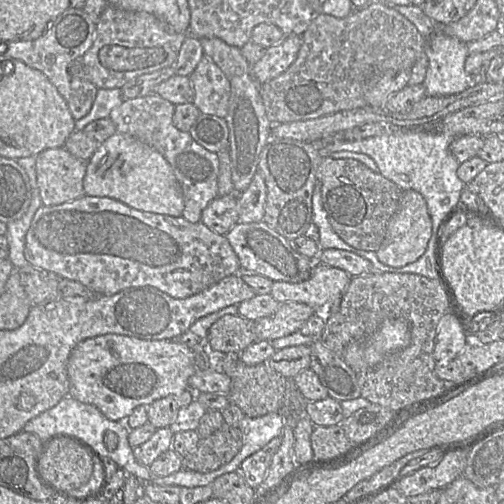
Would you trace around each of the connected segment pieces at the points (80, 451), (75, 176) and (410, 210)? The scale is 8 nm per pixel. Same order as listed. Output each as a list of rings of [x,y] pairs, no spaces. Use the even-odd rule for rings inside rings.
[[[57,437],[42,448],[36,470],[52,488],[75,490],[92,474],[92,449],[72,437]]]
[[[64,147],[36,155],[36,179],[43,206],[54,206],[84,195],[87,161],[76,158]]]
[[[415,190],[402,191],[400,206],[389,220],[385,239],[376,251],[377,258],[385,265],[400,268],[418,260],[425,252],[432,233],[432,220],[425,198]]]

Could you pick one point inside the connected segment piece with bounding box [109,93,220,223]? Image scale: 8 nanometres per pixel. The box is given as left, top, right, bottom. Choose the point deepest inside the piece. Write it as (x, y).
(149, 119)

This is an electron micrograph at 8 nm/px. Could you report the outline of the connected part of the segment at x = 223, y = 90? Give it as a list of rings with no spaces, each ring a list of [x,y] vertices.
[[[206,55],[189,75],[194,89],[192,103],[202,114],[225,118],[228,113],[231,86],[223,71]]]

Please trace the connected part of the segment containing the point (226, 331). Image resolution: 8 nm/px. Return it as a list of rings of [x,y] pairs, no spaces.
[[[237,314],[225,315],[214,322],[205,345],[212,352],[239,354],[256,341],[255,322]]]

